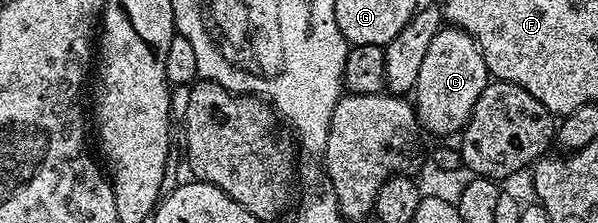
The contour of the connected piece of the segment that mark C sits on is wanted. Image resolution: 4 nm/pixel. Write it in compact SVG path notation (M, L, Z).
M452 25L442 26L438 34L434 36L433 41L430 42L429 49L426 50L425 60L422 62L422 67L416 79L414 107L419 125L423 129L425 127L428 131L440 136L459 133L466 121L469 120L474 103L478 100L478 95L489 82L490 77L484 55L482 55L472 36L468 32L462 31L461 28L455 28Z

